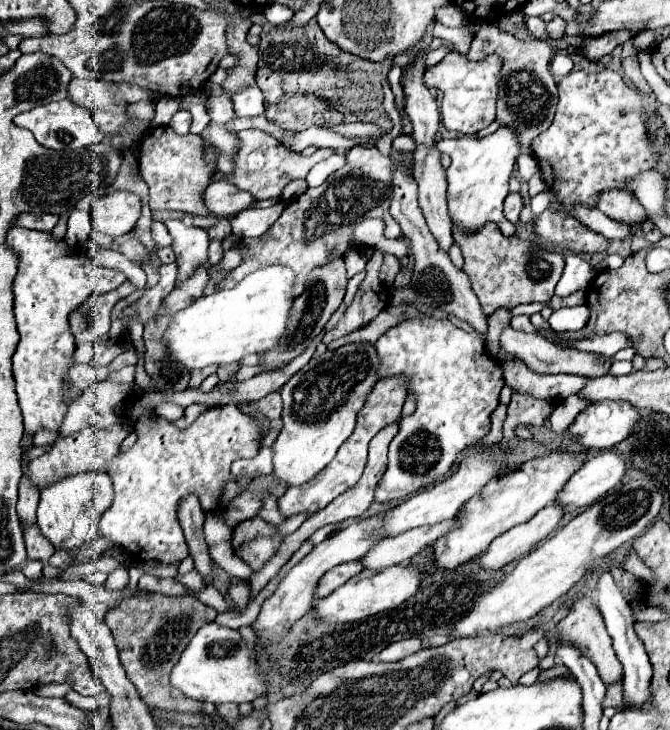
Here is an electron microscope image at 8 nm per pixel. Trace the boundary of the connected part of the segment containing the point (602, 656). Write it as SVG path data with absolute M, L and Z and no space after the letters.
M587 595L581 597L581 599L577 599L577 601L571 605L567 617L557 625L555 637L557 637L557 641L567 641L567 643L577 645L577 647L583 651L583 655L589 657L589 659L595 663L601 679L603 679L607 685L609 685L609 683L615 683L615 681L623 675L621 663L617 661L617 655L613 653L611 637L609 637L609 633L607 633L605 621L603 621L599 609L591 603L591 599L589 599Z

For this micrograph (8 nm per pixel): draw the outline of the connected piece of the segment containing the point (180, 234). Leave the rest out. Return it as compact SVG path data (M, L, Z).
M169 219L165 221L169 235L173 237L173 251L177 255L177 267L179 267L179 277L177 283L187 279L199 265L207 267L207 231L195 225L185 225L179 219Z

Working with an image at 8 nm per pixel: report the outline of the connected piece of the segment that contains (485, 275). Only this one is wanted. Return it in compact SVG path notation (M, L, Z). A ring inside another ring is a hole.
M495 223L485 225L479 233L463 235L453 231L455 243L461 247L465 265L463 271L471 279L471 287L481 301L483 313L491 315L497 309L513 309L521 303L547 303L553 297L555 285L563 273L565 259L557 251L543 249L535 241L519 239L517 235L505 237ZM529 245L529 247L515 247Z

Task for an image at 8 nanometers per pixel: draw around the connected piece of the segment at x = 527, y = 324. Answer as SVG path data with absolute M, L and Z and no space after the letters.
M517 315L511 319L511 327L517 329L517 331L525 331L525 333L535 333L537 329L533 329L531 321L529 321L529 315Z

